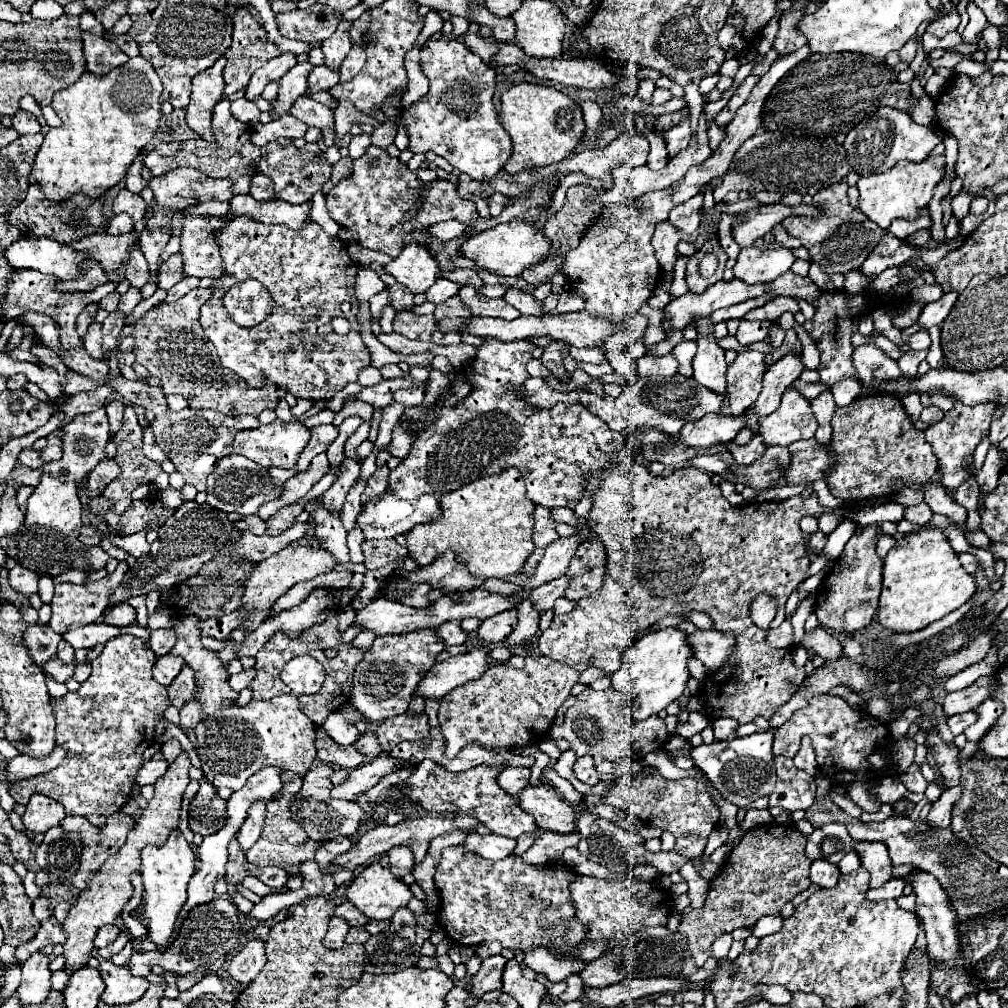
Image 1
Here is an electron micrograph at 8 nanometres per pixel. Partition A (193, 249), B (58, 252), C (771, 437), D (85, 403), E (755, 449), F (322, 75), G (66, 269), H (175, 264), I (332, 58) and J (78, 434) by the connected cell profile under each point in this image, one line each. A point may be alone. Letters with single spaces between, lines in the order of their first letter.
A
B G
C
D
E
F
H
I
J

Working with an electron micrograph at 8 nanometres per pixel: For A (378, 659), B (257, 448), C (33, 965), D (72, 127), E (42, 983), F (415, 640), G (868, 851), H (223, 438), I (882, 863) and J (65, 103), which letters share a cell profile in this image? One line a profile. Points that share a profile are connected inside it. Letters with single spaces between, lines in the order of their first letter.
A F
B
C E
D J
G I
H

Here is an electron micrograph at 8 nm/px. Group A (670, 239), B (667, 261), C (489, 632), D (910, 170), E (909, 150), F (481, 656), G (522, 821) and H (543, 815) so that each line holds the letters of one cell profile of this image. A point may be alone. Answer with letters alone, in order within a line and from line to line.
A B
C
D
E
F
G
H

